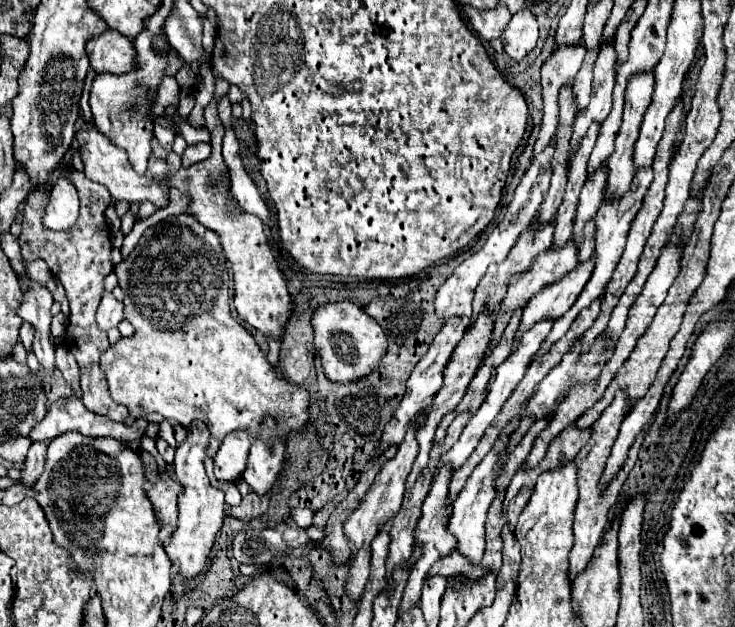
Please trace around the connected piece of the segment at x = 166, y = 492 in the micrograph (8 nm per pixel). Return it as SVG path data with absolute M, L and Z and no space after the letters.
M175 479L157 481L147 491L147 495L155 507L157 521L161 523L161 533L159 533L161 541L171 537L171 533L177 527L177 497L179 497L179 493L183 493L183 485Z

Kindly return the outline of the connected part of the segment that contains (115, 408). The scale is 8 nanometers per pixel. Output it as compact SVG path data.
M71 169L69 177L71 177L73 185L77 187L79 201L81 201L77 223L67 231L43 229L41 219L45 215L45 205L49 201L49 193L39 195L39 197L29 195L25 209L23 209L23 221L21 221L23 231L19 235L21 255L25 261L43 259L49 265L51 273L61 281L61 285L67 291L67 299L71 305L69 327L67 327L67 349L75 355L79 369L81 369L81 391L83 391L85 407L89 411L105 415L113 421L125 421L129 417L129 411L111 399L105 373L99 365L99 357L109 347L109 341L107 341L107 333L103 329L99 329L97 321L95 321L95 311L97 311L97 305L105 291L103 279L113 271L111 231L105 221L105 209L111 203L111 195L103 185L89 181L85 177L85 173L81 173L81 171Z

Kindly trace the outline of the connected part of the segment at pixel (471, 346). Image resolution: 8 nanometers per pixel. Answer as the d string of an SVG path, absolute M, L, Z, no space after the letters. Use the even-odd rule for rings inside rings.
M483 309L483 311L479 313L477 321L471 325L471 329L465 333L465 337L461 339L461 343L457 345L451 365L445 367L443 389L435 395L433 407L431 407L429 413L427 413L427 423L419 429L419 445L421 445L421 451L419 451L419 459L415 459L413 469L411 469L411 473L409 473L409 485L413 485L413 481L419 477L419 473L421 473L421 471L427 467L427 463L429 463L429 453L431 453L431 447L433 447L433 437L435 437L437 425L439 425L444 415L447 415L447 413L457 407L457 403L459 403L463 395L465 395L465 391L467 391L467 387L469 387L469 383L471 383L471 379L473 379L477 367L481 365L481 361L483 361L483 357L485 357L485 351L487 351L487 347L489 347L489 343L491 343L491 339L493 339L493 335L491 335L493 325L495 325L493 313L489 313L487 309Z

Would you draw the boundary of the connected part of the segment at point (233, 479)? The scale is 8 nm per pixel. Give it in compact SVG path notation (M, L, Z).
M235 431L235 435L227 435L227 439L221 443L217 455L215 455L215 477L221 483L237 483L243 477L243 471L247 469L247 457L249 457L251 437L247 431Z

